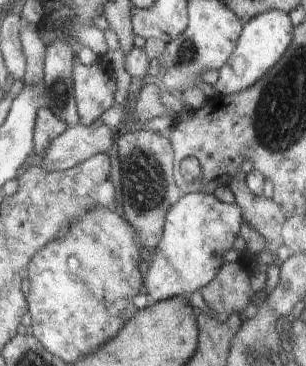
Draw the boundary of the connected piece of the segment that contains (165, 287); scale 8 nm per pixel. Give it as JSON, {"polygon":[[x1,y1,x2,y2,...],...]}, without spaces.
{"polygon":[[188,193,167,211,161,241,149,260,144,290,151,302,190,295,209,285,226,261,226,253,240,235,241,208,219,201,213,193]]}

